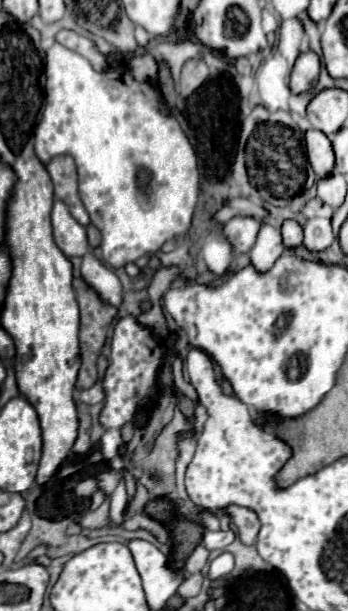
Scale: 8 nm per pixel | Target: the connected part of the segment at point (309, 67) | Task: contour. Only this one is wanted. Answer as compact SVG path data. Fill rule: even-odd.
M306 51L296 59L294 71L292 71L292 81L290 81L290 89L294 95L306 93L310 89L316 87L318 83L318 73L320 73L320 59L316 53Z

